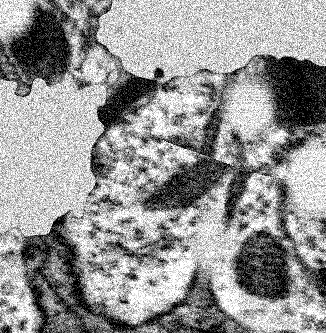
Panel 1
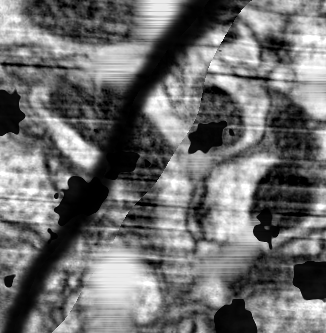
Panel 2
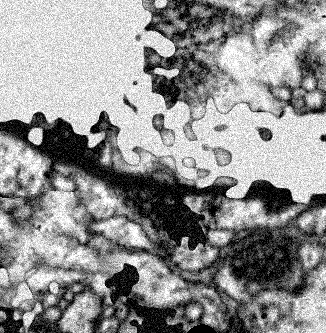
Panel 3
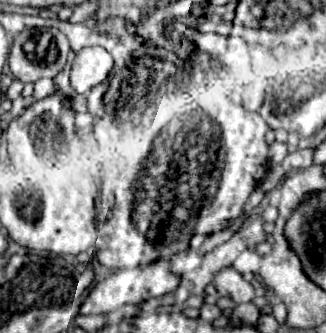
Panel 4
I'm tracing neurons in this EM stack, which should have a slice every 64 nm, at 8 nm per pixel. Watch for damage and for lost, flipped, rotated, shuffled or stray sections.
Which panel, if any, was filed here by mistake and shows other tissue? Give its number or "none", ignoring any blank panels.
1

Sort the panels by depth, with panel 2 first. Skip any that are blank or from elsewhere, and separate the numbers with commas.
2, 3, 4

